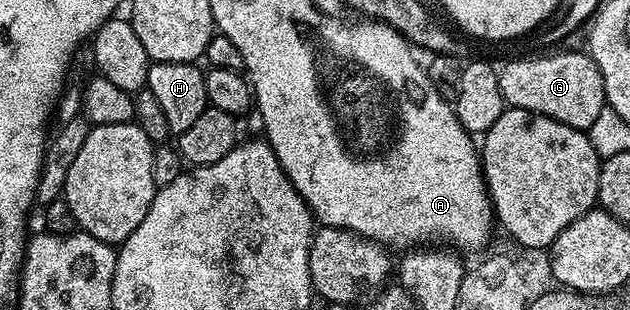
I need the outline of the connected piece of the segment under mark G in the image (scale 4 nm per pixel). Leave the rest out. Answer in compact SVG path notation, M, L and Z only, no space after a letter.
M585 50L557 52L554 56L537 56L534 60L513 60L510 64L500 65L497 77L508 107L531 110L572 128L588 130L599 110L607 106L599 66Z

